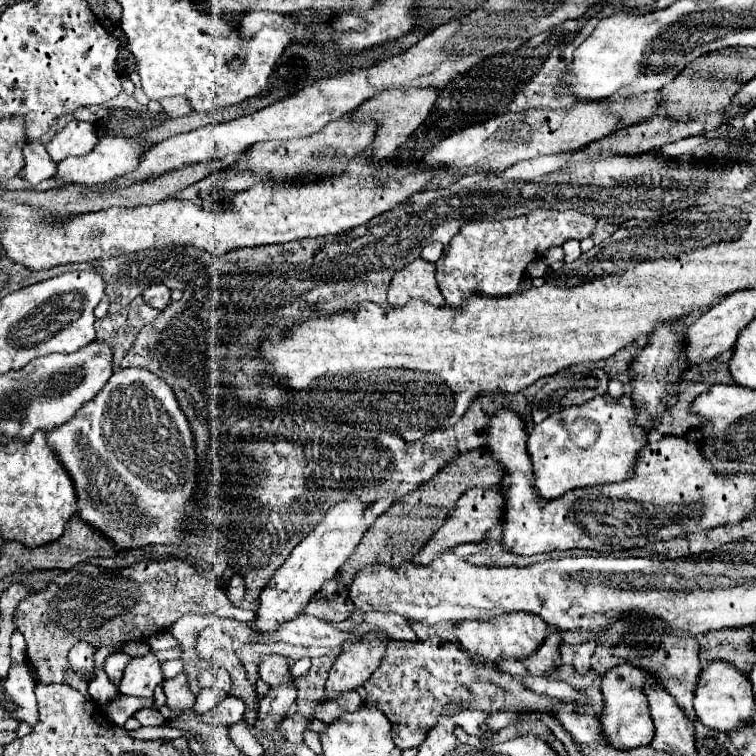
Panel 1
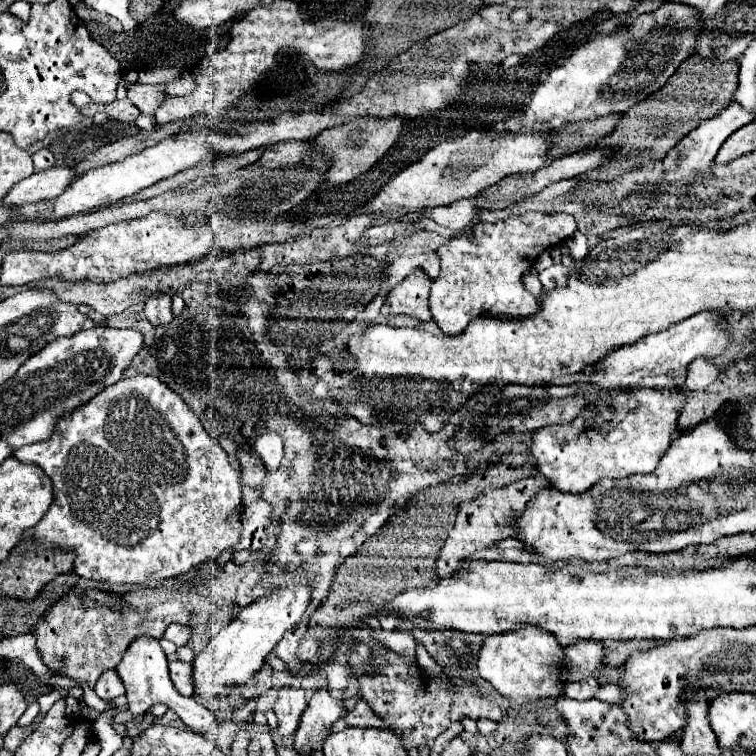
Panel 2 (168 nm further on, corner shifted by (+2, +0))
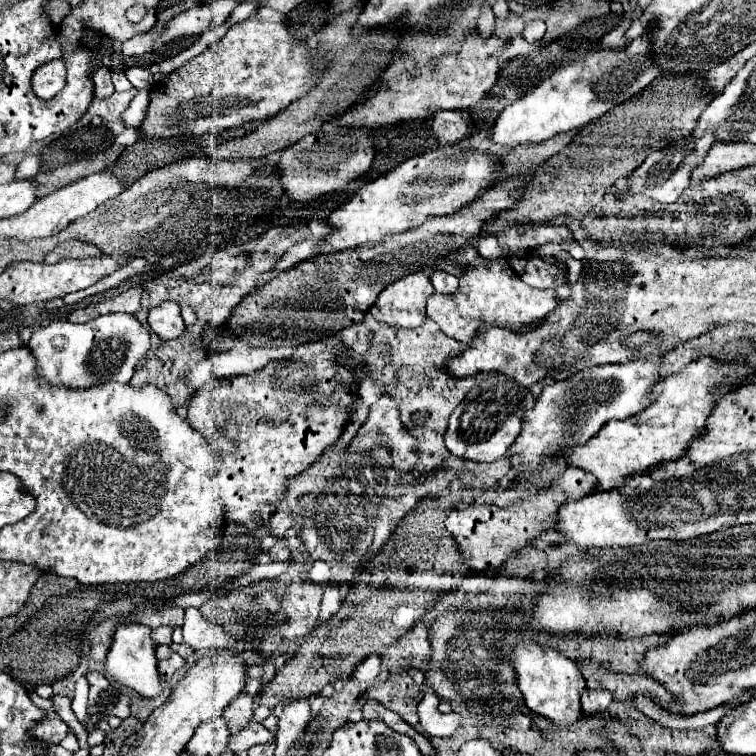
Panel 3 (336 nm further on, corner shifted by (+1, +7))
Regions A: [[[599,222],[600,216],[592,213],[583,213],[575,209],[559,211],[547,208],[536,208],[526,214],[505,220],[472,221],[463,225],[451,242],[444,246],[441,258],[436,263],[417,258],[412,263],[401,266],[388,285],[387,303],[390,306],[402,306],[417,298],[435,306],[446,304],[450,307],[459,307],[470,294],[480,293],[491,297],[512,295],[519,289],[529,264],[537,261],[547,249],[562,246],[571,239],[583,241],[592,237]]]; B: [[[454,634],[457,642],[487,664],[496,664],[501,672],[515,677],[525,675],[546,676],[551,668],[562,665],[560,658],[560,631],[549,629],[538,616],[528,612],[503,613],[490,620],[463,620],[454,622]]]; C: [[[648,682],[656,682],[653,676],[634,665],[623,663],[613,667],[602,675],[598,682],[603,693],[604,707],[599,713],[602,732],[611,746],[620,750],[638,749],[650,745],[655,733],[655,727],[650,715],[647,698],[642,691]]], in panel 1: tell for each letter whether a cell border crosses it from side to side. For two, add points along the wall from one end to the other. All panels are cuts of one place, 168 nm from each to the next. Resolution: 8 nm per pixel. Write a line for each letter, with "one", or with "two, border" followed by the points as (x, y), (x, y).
A: two, border (435, 263), (435, 278), (445, 303)
B: two, border (549, 629), (542, 643), (533, 652), (521, 659), (503, 658), (495, 663)
C: one

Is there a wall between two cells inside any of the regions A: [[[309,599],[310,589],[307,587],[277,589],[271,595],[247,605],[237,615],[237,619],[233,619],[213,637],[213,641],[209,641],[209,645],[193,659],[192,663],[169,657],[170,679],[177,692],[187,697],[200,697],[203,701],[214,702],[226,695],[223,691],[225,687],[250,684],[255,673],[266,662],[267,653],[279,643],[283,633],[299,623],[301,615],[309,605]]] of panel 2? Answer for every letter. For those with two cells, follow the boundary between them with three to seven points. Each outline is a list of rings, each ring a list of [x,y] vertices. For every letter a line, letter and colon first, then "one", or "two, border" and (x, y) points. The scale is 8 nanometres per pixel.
A: two, border (192, 663), (190, 677), (192, 695)

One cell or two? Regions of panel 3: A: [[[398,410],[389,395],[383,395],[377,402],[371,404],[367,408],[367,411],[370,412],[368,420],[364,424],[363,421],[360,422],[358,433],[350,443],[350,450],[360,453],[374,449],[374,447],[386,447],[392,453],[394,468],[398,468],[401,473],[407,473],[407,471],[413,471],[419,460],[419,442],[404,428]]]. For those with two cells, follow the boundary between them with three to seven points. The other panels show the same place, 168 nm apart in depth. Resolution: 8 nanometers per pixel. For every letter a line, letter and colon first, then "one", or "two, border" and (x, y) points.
A: one

